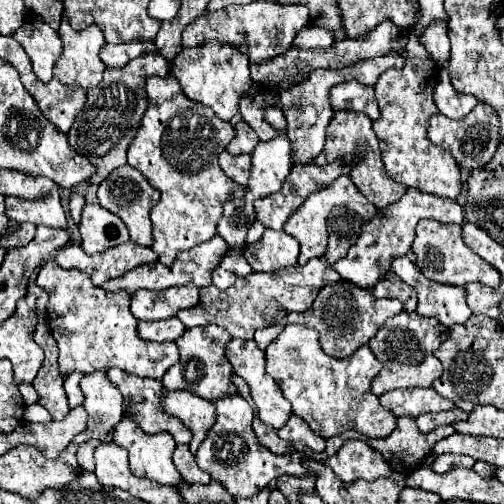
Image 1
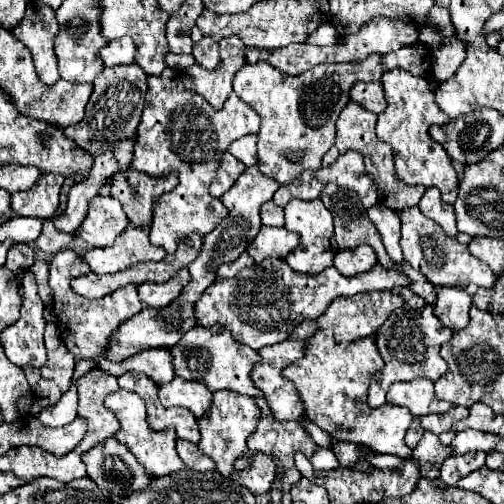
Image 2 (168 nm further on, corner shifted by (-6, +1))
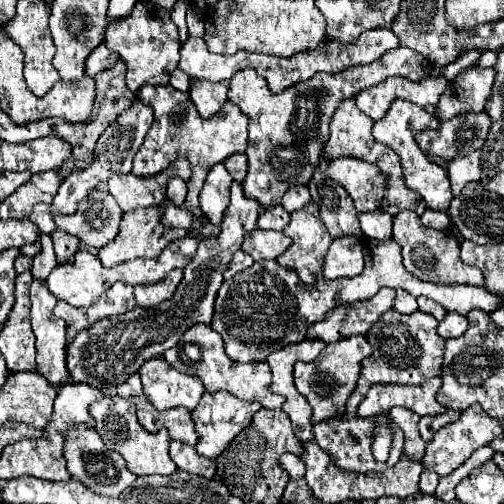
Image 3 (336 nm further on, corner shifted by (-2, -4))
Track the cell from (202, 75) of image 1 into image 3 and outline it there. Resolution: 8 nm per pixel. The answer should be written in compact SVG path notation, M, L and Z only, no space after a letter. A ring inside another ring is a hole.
M199 81L195 87L191 87L191 101L195 103L199 115L203 119L211 119L221 111L221 107L227 101L227 85L225 83L211 83L211 81Z

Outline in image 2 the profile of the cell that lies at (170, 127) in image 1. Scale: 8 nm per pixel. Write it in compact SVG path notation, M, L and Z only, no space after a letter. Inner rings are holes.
M165 68L159 76L147 78L149 90L147 100L143 108L143 116L137 128L137 138L133 144L133 162L131 166L139 172L147 172L149 176L165 176L165 174L177 174L179 184L169 194L163 194L159 202L155 204L155 222L151 226L151 244L161 246L167 250L167 254L173 254L177 250L177 244L191 236L191 234L209 234L227 214L229 210L223 206L219 198L211 198L209 186L219 170L221 154L227 152L229 144L245 134L257 134L259 132L259 116L251 106L247 106L237 94L231 94L223 106L223 110L213 110L207 100L199 98L197 94L191 94L183 88L181 76L177 70Z

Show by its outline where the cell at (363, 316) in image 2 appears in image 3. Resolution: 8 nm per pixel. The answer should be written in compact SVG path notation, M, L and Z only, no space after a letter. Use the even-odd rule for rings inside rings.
M381 289L373 299L357 301L351 305L333 307L323 321L309 327L309 337L319 337L325 343L337 343L347 335L365 335L371 325L391 309L395 301L395 289Z

